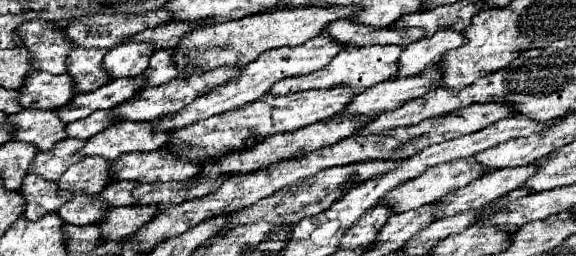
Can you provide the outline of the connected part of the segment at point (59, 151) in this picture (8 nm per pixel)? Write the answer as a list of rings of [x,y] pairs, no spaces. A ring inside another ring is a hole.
[[[63,139],[63,141],[55,143],[53,149],[41,151],[35,155],[29,171],[41,175],[43,179],[59,181],[59,177],[67,171],[67,167],[77,163],[77,159],[73,159],[73,151],[77,151],[77,147],[81,147],[81,143],[85,143],[85,141]]]

